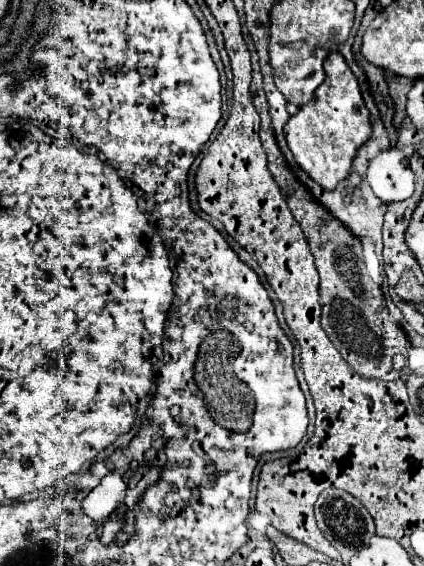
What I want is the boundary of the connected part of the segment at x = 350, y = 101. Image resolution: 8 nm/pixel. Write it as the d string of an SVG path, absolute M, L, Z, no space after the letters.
M332 52L324 64L326 80L314 92L312 102L298 110L284 126L288 148L298 166L322 188L334 190L338 182L346 180L356 158L356 152L370 138L370 112L360 94L360 86L342 54Z

